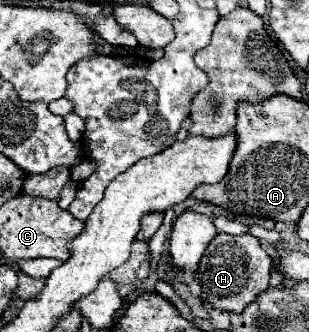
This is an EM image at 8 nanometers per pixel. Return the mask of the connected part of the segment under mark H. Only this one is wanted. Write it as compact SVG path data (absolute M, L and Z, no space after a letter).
M216 234L198 264L198 278L202 286L200 298L206 300L216 310L238 314L258 294L268 290L270 272L272 272L272 258L260 246L258 238L254 238L252 234L238 234L238 236Z

